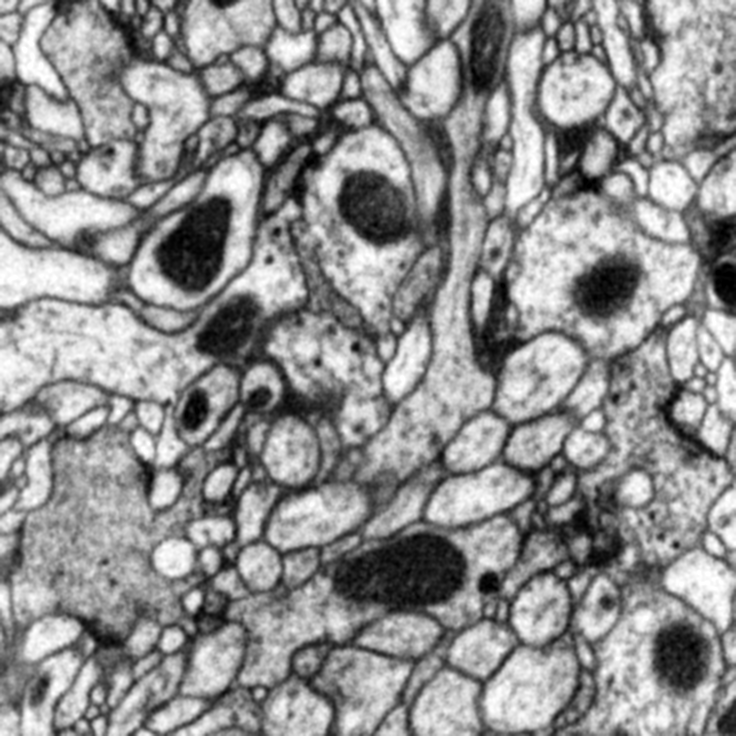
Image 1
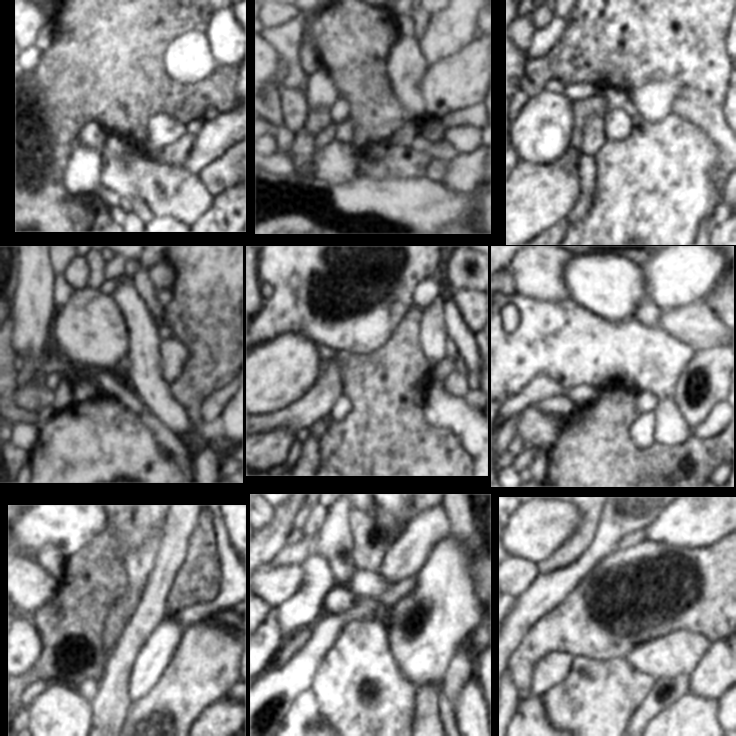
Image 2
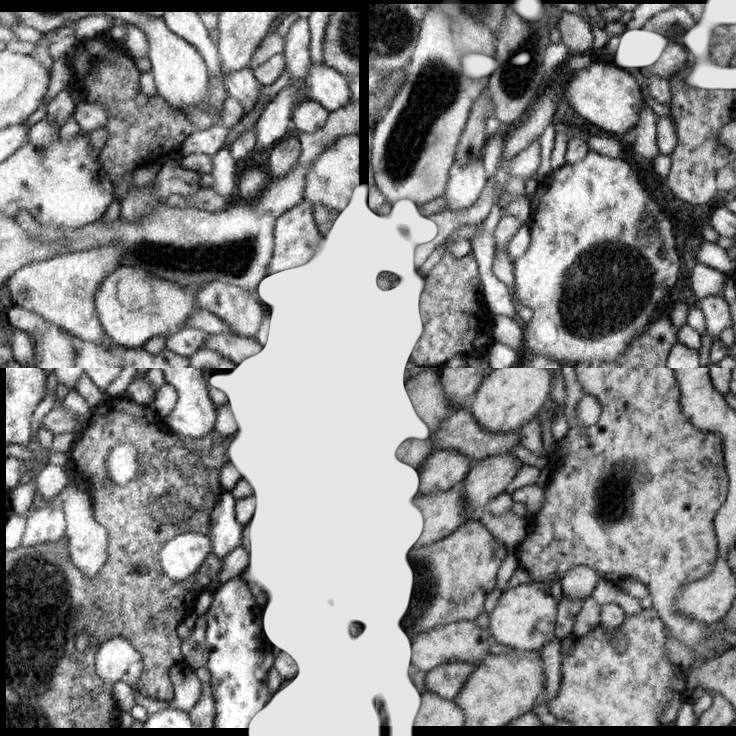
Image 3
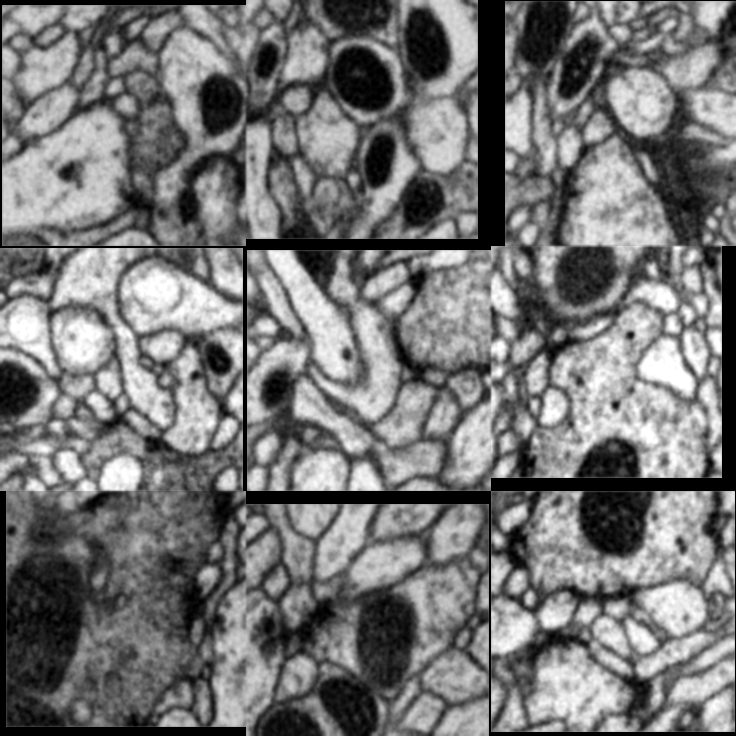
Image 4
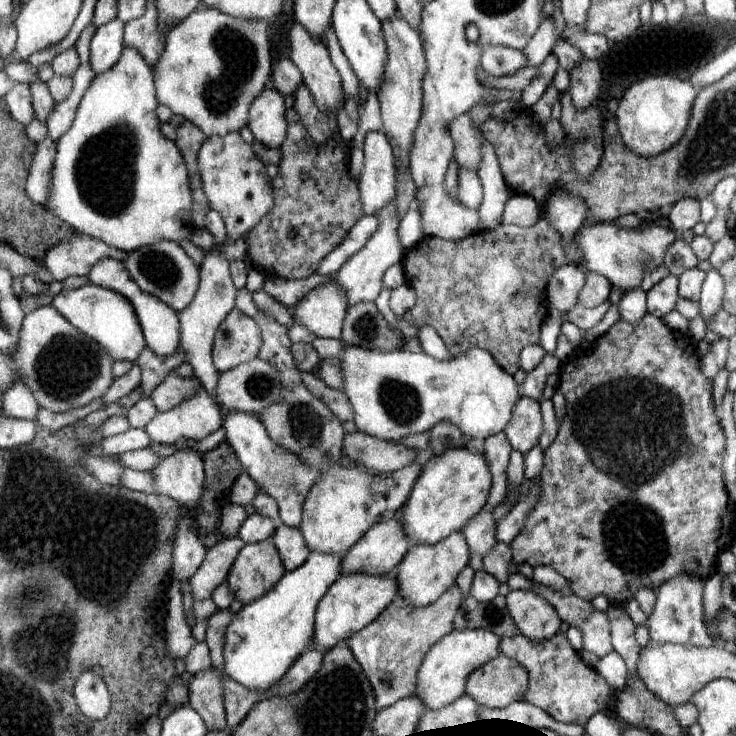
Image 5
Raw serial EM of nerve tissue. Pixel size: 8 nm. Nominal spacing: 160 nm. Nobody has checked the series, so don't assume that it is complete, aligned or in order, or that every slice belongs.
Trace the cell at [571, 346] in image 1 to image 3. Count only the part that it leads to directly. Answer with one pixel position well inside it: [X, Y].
[513, 396]

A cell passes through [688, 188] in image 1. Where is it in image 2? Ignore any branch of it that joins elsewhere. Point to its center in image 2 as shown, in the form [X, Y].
[145, 369]

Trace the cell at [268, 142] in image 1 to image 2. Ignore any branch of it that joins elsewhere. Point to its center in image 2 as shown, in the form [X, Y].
[303, 608]

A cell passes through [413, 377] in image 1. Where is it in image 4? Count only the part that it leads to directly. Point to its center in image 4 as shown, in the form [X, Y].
[349, 535]

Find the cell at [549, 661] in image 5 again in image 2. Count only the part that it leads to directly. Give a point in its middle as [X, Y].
[654, 189]

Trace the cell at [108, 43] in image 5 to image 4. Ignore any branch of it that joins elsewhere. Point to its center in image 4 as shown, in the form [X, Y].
[44, 118]

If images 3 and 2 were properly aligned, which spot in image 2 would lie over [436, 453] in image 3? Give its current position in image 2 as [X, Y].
[191, 722]

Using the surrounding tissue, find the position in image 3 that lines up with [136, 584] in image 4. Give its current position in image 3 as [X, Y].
[136, 585]

